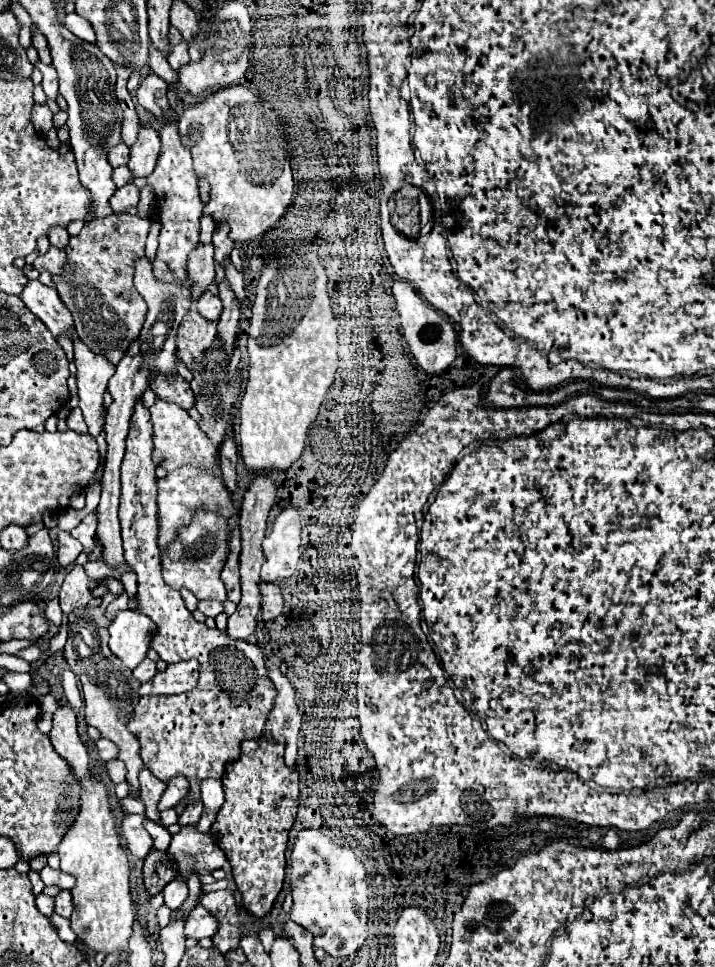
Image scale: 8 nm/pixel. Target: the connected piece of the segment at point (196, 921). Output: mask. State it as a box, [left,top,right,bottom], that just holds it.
[184,904,218,940]

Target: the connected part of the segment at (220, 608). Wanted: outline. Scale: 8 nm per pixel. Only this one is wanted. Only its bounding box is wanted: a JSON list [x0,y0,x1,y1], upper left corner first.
[198,600,224,618]

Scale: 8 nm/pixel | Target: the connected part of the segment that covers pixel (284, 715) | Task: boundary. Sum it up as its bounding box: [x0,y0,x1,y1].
[268,668,300,768]

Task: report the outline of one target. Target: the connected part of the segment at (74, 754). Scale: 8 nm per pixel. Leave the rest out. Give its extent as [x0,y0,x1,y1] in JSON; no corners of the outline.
[50,706,88,780]

